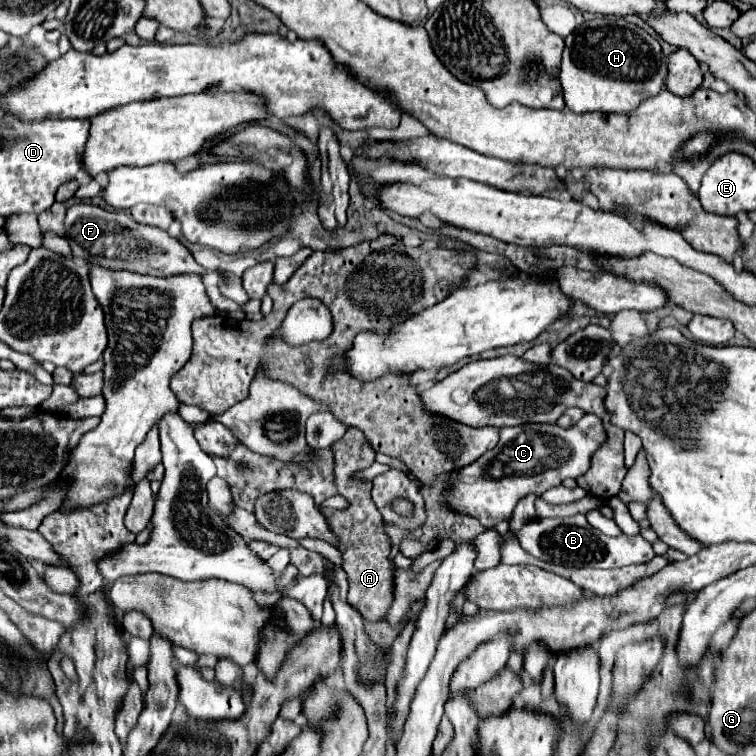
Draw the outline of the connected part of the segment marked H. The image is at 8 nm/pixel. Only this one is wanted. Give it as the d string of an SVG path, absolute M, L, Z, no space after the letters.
M597 16L589 22L579 24L567 38L561 62L561 88L567 98L567 108L575 114L585 112L629 112L639 106L639 102L657 96L665 88L667 62L661 54L661 44L655 36L641 28L639 22L627 16Z

